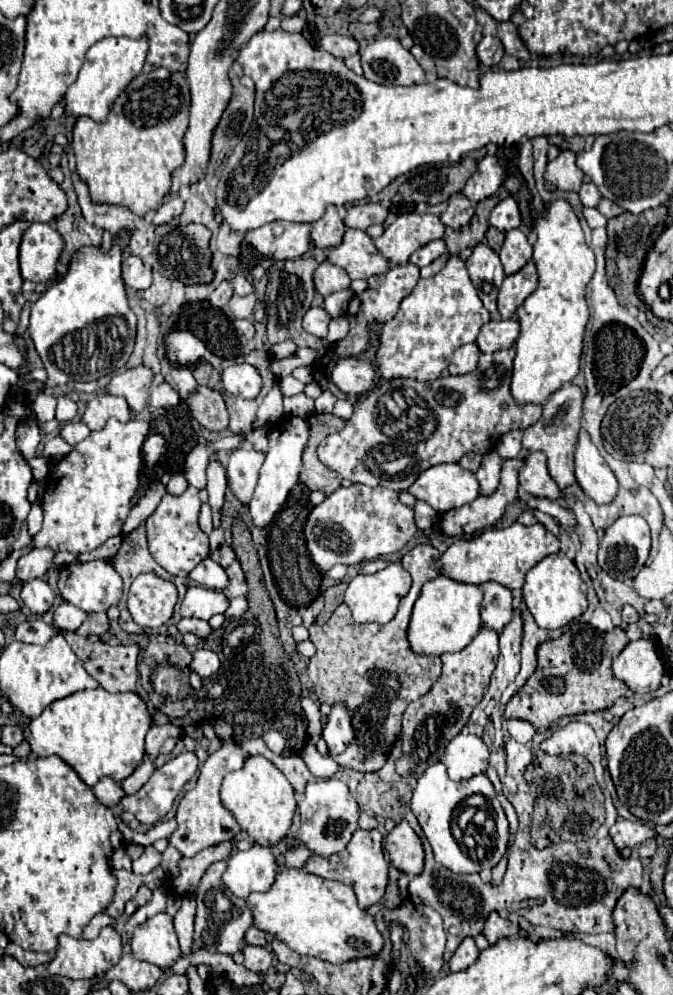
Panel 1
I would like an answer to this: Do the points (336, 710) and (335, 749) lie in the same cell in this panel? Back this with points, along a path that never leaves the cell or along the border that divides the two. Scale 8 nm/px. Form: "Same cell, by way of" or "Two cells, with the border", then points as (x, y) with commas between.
Same cell, by way of (334, 732)

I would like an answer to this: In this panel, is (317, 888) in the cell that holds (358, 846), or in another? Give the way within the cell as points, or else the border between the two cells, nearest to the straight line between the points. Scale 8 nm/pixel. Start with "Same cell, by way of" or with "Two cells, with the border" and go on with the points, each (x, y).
Two cells, with the border (302, 870), (311, 875), (322, 877), (324, 880), (341, 881), (345, 885), (350, 885), (354, 892), (356, 892), (361, 909), (368, 910)

